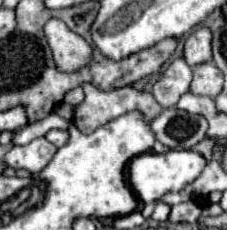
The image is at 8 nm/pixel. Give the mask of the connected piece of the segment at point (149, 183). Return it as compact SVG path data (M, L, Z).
M171 149L165 153L151 153L149 151L149 153L143 153L143 155L137 155L131 159L129 183L135 191L135 195L143 203L151 203L169 191L181 191L187 183L197 179L197 175L203 171L205 163L207 163L205 157L193 149Z

